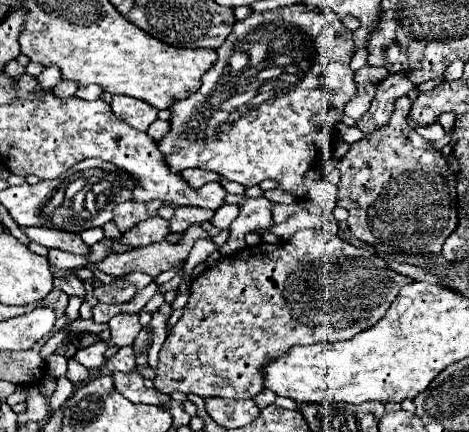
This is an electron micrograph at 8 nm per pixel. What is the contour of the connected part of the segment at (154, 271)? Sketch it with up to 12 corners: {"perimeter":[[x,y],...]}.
{"perimeter":[[201,225],[177,243],[111,253],[97,267],[109,275],[141,271],[151,277],[185,261],[197,239]]}

